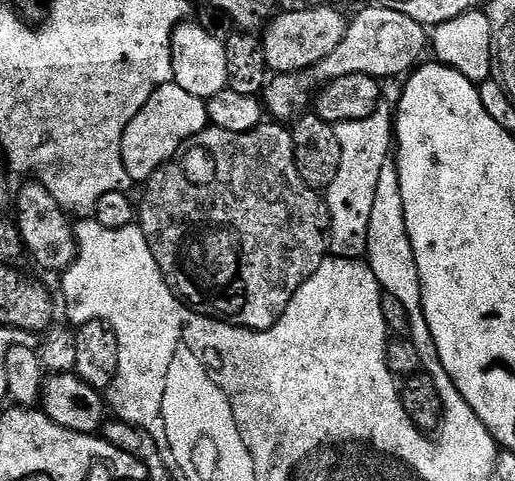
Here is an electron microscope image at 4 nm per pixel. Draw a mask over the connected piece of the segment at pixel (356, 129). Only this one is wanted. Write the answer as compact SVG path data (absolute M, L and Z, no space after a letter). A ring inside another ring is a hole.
M381 103L371 116L344 121L339 127L340 157L337 181L331 189L331 209L335 217L335 231L341 231L344 241L364 238L368 229L375 189L385 160L391 156L394 140L393 109Z

